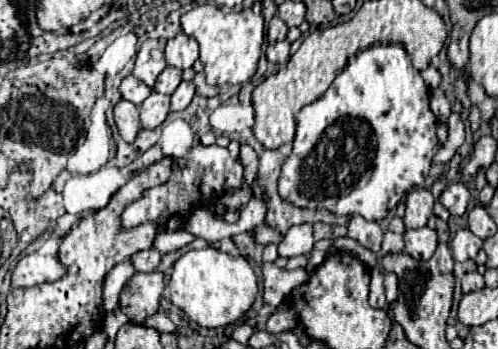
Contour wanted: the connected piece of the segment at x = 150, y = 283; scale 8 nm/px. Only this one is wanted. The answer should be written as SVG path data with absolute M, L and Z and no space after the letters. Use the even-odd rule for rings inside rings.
M137 272L121 292L121 308L129 314L133 324L141 324L147 316L159 310L159 302L165 288L165 274L161 272Z

